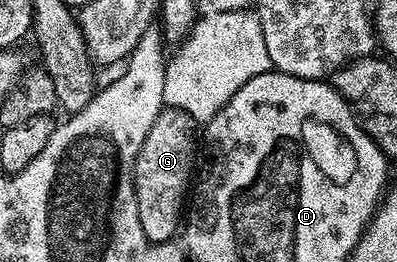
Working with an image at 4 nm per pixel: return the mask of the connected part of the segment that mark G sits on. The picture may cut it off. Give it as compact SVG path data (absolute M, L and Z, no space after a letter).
M165 107L158 113L146 141L142 141L136 162L136 196L142 229L149 244L170 243L177 238L194 178L194 164L198 152L198 124L190 113L174 107Z

